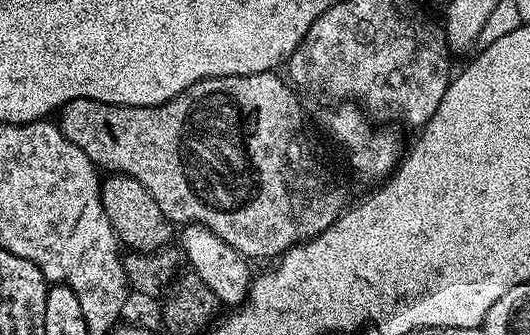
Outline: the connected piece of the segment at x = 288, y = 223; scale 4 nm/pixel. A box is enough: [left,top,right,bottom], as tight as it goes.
[57,72,349,260]

